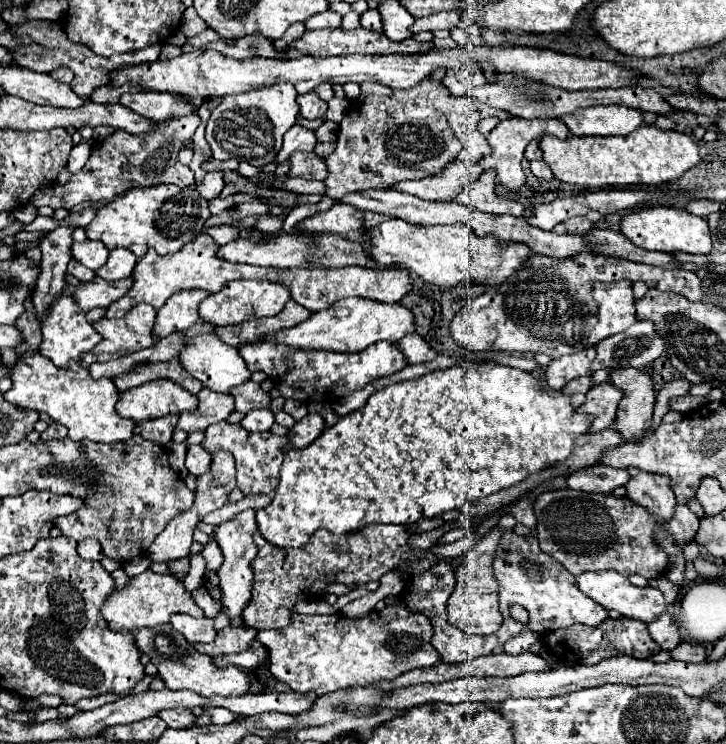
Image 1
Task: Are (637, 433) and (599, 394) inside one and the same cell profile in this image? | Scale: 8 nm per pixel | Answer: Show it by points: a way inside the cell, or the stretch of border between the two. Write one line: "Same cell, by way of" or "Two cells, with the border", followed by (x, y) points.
Two cells, with the border (608, 381), (612, 382), (623, 393), (620, 404), (618, 405), (618, 410), (616, 411), (615, 425), (613, 426), (613, 428)

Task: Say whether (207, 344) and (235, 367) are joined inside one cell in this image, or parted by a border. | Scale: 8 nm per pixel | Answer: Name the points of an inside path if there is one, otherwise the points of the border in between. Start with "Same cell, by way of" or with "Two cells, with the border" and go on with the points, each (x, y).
Same cell, by way of (222, 353)

